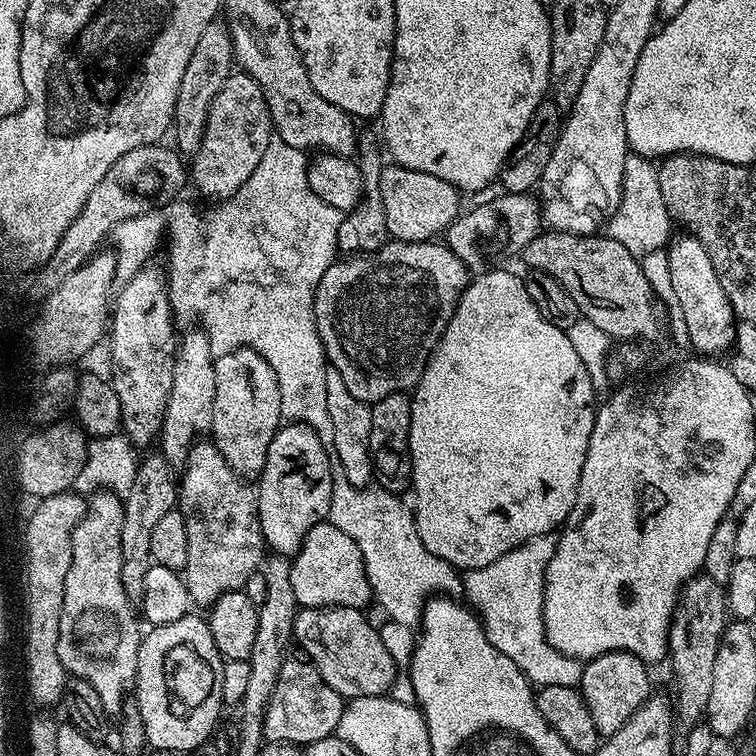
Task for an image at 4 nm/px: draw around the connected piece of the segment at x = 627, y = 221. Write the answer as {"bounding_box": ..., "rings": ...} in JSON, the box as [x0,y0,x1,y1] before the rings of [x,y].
{"bounding_box":[606,154,672,258],"rings":[[[632,154],[623,170],[623,194],[619,202],[619,210],[606,225],[607,235],[616,242],[622,243],[630,254],[643,258],[654,250],[664,248],[671,239],[670,226],[672,219],[668,207],[662,201],[661,187],[658,184],[657,165]]]}

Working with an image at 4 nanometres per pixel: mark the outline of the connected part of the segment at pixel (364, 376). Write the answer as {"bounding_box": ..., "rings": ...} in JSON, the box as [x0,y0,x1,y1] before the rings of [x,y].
{"bounding_box":[314,239,470,406],"rings":[[[389,239],[388,243],[383,244],[379,252],[370,252],[367,255],[356,254],[351,259],[340,258],[333,262],[326,270],[326,274],[322,274],[322,282],[318,282],[318,290],[314,294],[314,318],[316,319],[318,338],[322,338],[324,354],[328,357],[329,365],[334,370],[338,370],[338,374],[342,374],[342,382],[346,382],[346,386],[350,389],[350,394],[354,394],[354,398],[358,398],[371,406],[377,404],[382,398],[386,398],[386,394],[408,392],[415,389],[421,374],[424,373],[428,357],[436,349],[437,342],[442,338],[442,334],[458,306],[460,295],[468,287],[469,283],[470,273],[467,266],[451,252],[447,243],[444,242],[411,244],[405,240]]]}

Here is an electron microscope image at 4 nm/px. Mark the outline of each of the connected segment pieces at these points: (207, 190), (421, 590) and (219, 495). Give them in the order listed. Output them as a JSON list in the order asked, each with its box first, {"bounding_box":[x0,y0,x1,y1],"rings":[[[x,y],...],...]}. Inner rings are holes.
[{"bounding_box":[190,70,274,198],"rings":[[[243,70],[233,71],[231,76],[226,78],[222,90],[218,90],[218,98],[214,98],[212,109],[208,115],[208,125],[204,131],[204,137],[200,148],[190,160],[190,180],[204,196],[216,196],[212,198],[231,198],[254,174],[258,162],[262,162],[264,155],[270,151],[270,145],[274,139],[274,129],[270,110],[266,106],[266,98],[254,82]]]},{"bounding_box":[327,474,462,629],"rings":[[[340,474],[335,477],[332,485],[332,505],[328,511],[327,523],[338,526],[342,534],[350,534],[358,550],[362,550],[364,573],[368,576],[368,585],[372,587],[375,603],[380,603],[381,610],[394,623],[401,624],[404,628],[415,629],[423,621],[424,605],[429,600],[441,594],[456,594],[461,591],[462,576],[453,564],[430,554],[426,546],[422,546],[413,509],[409,505],[407,508],[400,499],[397,493],[385,492],[376,486],[356,488]]]},{"bounding_box":[178,439,266,606],"rings":[[[211,439],[193,444],[178,480],[178,511],[186,522],[187,553],[182,575],[193,605],[210,606],[222,594],[241,591],[250,574],[262,568],[266,545],[258,518],[257,489],[248,484],[222,458]]]}]

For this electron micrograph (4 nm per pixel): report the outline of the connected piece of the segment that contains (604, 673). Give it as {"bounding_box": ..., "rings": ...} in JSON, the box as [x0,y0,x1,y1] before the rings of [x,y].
{"bounding_box":[578,652,653,737],"rings":[[[607,652],[584,664],[578,690],[584,696],[590,716],[594,718],[594,726],[598,726],[601,737],[613,736],[627,722],[630,714],[634,714],[634,710],[647,702],[653,691],[648,681],[648,672],[649,665],[629,652]]]}

